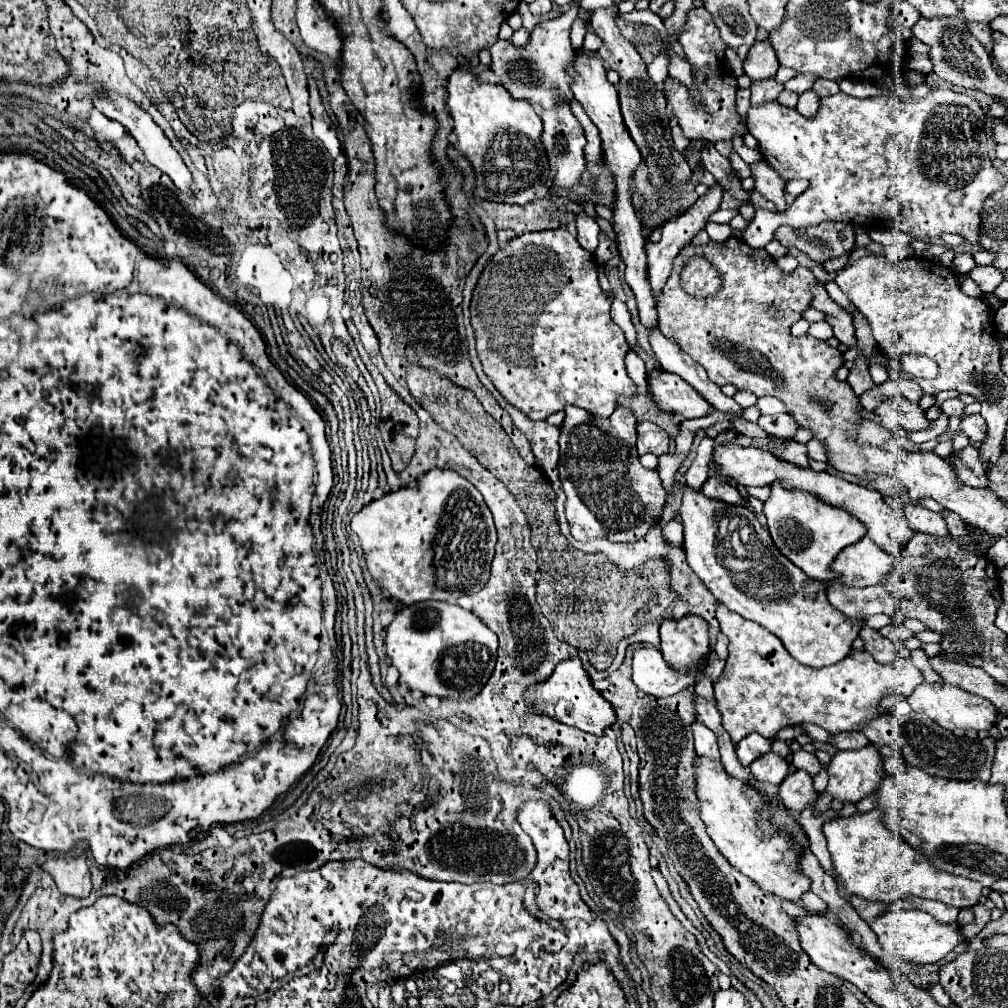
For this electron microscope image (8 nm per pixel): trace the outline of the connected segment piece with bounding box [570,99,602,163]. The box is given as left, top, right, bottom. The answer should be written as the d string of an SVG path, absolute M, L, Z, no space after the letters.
M572 99L570 107L572 107L574 117L576 117L576 119L582 123L582 127L584 127L584 135L586 135L586 147L584 147L584 153L586 153L586 161L598 163L600 157L602 157L602 145L600 145L598 129L596 129L596 125L592 123L592 119L586 115L586 111L582 109L582 105L580 105L578 101Z

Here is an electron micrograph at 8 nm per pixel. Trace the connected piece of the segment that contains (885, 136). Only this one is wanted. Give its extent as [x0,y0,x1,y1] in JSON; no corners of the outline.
[742,87,1006,249]

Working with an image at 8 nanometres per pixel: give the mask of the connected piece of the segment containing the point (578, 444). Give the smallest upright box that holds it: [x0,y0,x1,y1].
[560,405,670,543]

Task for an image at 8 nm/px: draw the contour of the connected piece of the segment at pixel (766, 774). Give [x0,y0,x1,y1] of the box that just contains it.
[750,751,790,785]

